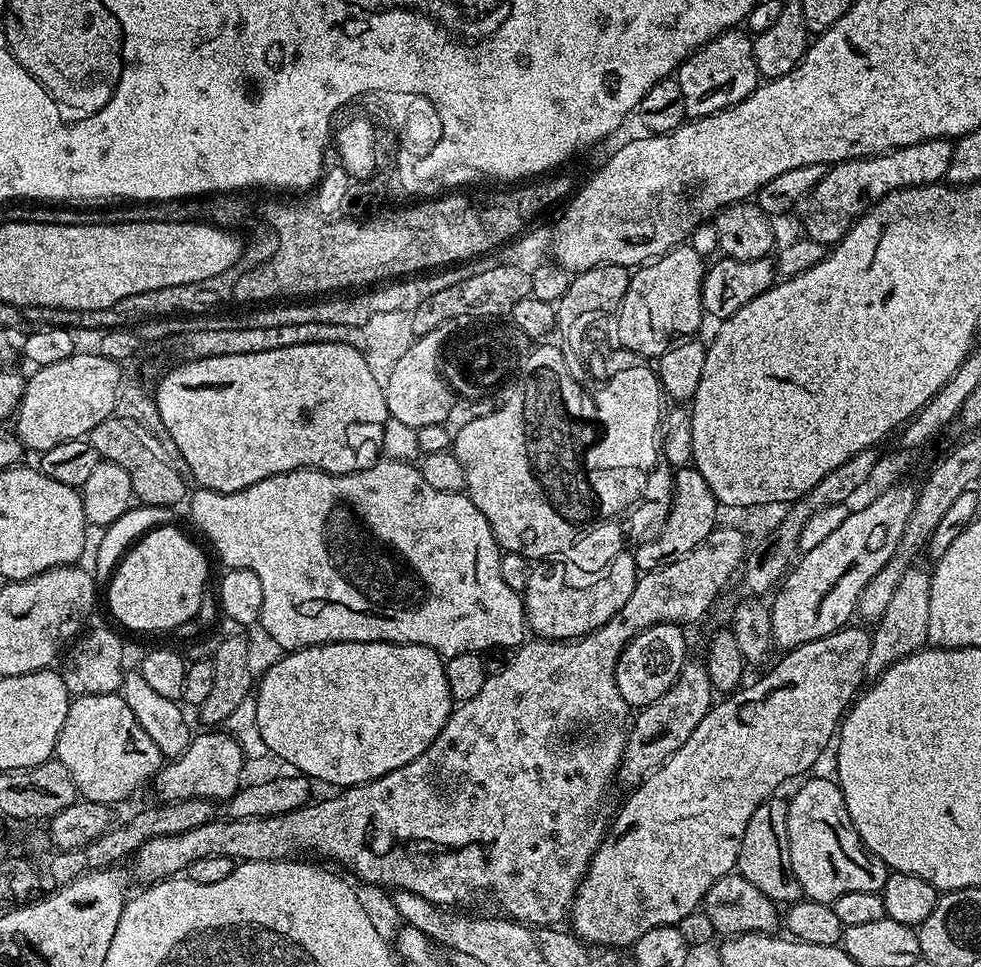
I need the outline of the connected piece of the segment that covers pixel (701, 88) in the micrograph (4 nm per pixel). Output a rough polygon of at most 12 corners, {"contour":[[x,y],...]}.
{"contour":[[729,30],[674,73],[686,117],[733,108],[762,77],[753,37]]}

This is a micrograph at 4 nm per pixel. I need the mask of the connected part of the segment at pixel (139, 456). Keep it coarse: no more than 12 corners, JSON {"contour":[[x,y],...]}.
{"contour":[[115,414],[86,439],[130,474],[149,508],[185,499],[185,473],[158,442]]}

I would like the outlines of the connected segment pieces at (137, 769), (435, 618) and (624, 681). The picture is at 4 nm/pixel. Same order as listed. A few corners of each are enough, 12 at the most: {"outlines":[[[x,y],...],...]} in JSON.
{"outlines":[[[117,693],[75,697],[54,756],[83,799],[149,783],[158,746]],[[412,462],[197,487],[280,650],[525,643],[464,492]],[[655,624],[622,650],[618,694],[658,702],[686,662],[685,629]]]}

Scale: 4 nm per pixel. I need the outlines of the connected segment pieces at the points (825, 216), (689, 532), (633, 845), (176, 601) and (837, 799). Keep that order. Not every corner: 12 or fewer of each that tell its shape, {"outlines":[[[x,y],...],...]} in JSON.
{"outlines":[[[953,141],[831,165],[803,235],[835,245],[883,196],[943,181]],[[694,466],[674,472],[660,537],[635,549],[653,572],[717,527],[718,505]],[[871,631],[787,649],[627,793],[572,899],[593,946],[680,925],[811,773]],[[187,535],[148,536],[107,611],[132,632],[195,621],[208,560]],[[832,778],[790,796],[790,866],[823,904],[883,893],[865,846]]]}

